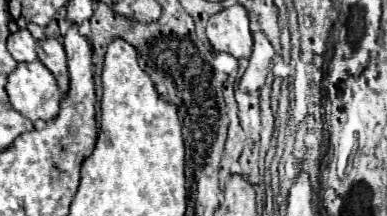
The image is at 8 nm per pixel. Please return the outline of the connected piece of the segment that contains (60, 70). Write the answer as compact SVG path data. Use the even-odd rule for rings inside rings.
M56 39L38 41L38 59L52 71L52 75L58 81L58 87L60 87L62 95L66 95L70 79L68 79L66 53L64 53L64 47L60 45L60 41L56 41Z

